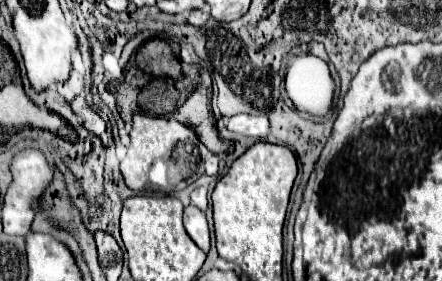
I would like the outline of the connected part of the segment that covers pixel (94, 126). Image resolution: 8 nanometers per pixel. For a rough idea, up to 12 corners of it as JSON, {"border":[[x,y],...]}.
{"border":[[83,96],[71,102],[91,134],[105,134],[103,118],[85,102]]}

